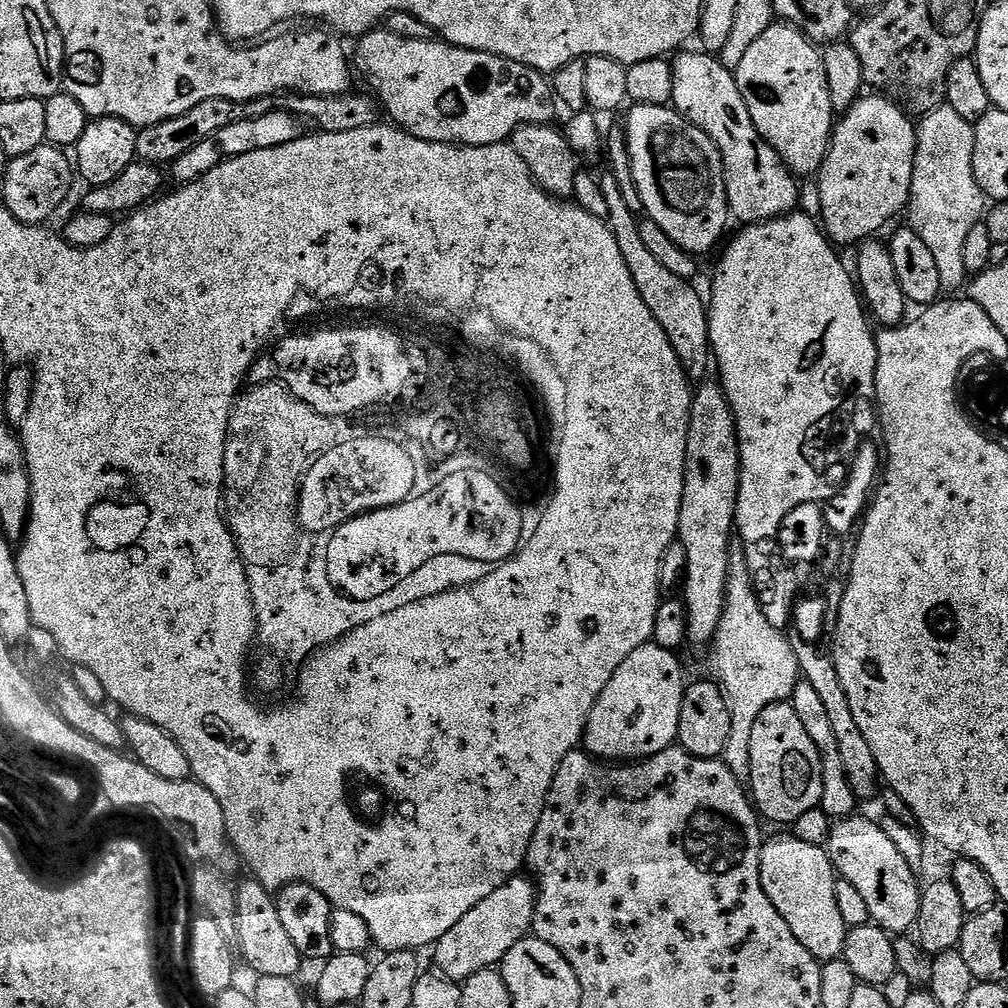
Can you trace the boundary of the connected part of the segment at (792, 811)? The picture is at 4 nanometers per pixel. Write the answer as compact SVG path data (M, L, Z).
M791 703L775 704L762 710L762 714L758 714L758 722L754 722L754 730L750 734L748 780L750 781L750 799L757 813L765 821L773 820L776 824L792 826L798 818L802 818L802 814L806 814L806 810L814 810L820 806L822 762L814 742L810 742L810 734L806 734L806 726L802 726L798 714L794 714Z

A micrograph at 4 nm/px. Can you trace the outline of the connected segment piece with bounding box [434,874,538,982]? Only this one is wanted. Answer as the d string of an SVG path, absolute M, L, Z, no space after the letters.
M517 874L494 890L490 898L482 898L482 902L478 902L470 914L463 916L442 939L436 941L435 967L439 975L445 976L447 980L463 982L482 970L496 968L504 961L506 954L514 950L517 942L532 932L537 891L537 885L527 875Z

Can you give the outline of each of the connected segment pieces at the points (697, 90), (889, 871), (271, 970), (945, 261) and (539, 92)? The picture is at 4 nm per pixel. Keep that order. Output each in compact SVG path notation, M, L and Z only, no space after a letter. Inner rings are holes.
M684 50L675 57L672 64L674 74L674 90L671 107L688 117L688 121L698 126L716 144L724 163L724 185L728 210L733 217L741 221L741 225L758 224L762 220L772 220L775 216L786 216L797 207L800 200L800 188L797 177L784 165L784 160L762 138L760 131L750 118L750 110L746 110L746 102L738 90L738 82L733 69L727 68L715 55Z
M856 814L835 821L826 851L837 877L850 882L850 886L866 898L868 915L879 927L889 934L904 934L915 929L922 891L921 885L916 885L917 873L908 865L906 858L898 854L894 842L886 838L875 819L863 820L860 814Z
M247 878L248 880L244 880L241 884L238 884L236 888L236 938L235 943L238 945L239 955L242 957L244 955L244 960L249 964L250 967L256 971L255 975L257 977L269 976L270 978L296 978L299 977L300 972L300 964L302 965L302 957L300 955L300 951L298 950L298 946L294 946L293 940L290 939L290 933L287 932L285 928L282 927L282 918L278 918L278 910L276 909L276 902L273 896L273 893L269 891L267 888L263 888L260 883L254 878Z
M946 102L939 108L923 113L916 124L916 153L914 154L914 178L908 195L907 223L930 246L934 262L938 262L941 285L948 286L964 272L962 252L966 250L966 237L976 224L981 223L986 208L986 197L974 178L974 134L973 121L962 118L958 110Z
M387 30L366 32L355 44L354 64L359 75L361 72L368 79L367 87L382 105L387 119L412 136L443 144L490 146L505 143L512 132L525 122L547 124L553 119L548 103L553 103L554 93L545 73L536 72L505 56L455 48L439 38L412 40Z

